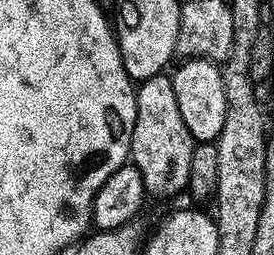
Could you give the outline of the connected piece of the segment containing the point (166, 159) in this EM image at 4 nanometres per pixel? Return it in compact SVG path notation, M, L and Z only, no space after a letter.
M163 72L137 83L136 124L132 128L129 161L140 172L151 199L174 198L187 189L194 146L192 132L188 132L180 117L180 107L176 105L176 88L172 88L171 75Z

